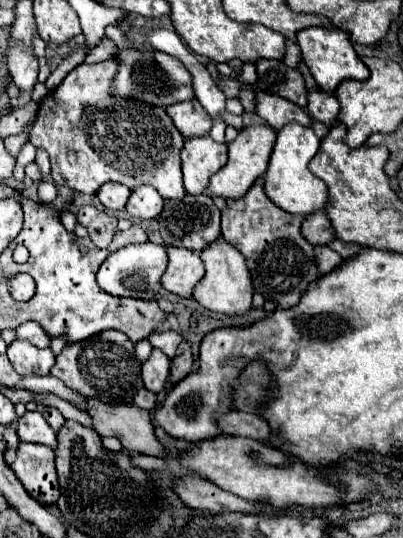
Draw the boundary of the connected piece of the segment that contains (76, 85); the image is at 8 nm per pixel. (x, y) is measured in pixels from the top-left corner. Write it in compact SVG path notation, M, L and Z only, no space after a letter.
M108 59L102 63L78 65L76 69L72 69L58 85L58 89L46 95L46 99L40 103L36 123L30 131L30 143L36 149L48 151L52 165L50 175L56 185L64 185L86 195L94 195L104 183L122 183L128 189L152 185L162 199L182 199L186 195L180 169L180 151L184 147L184 137L162 107L124 101L110 93L116 67L116 59Z

